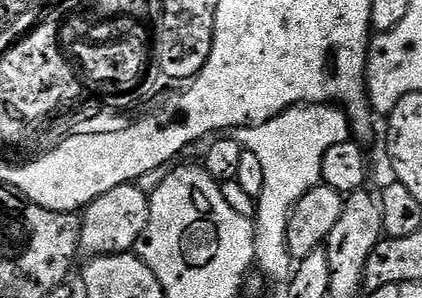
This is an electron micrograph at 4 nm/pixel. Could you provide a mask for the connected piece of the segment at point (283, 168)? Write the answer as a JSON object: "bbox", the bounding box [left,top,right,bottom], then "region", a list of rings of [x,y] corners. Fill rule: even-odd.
{"bbox":[234,104,349,282],"region":[[[335,104],[295,105],[261,125],[244,125],[234,136],[245,153],[252,153],[262,163],[266,183],[258,198],[254,224],[255,264],[269,282],[287,282],[294,272],[294,262],[286,247],[286,223],[293,207],[322,181],[322,159],[330,147],[349,140],[348,114]]]}

